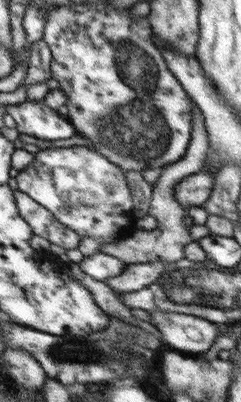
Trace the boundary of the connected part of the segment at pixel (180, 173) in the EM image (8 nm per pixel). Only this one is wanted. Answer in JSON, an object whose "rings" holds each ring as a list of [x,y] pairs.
{"rings":[[[191,101],[192,133],[186,153],[181,160],[162,167],[161,176],[157,183],[155,183],[155,187],[152,188],[152,200],[148,215],[154,216],[157,219],[157,227],[150,231],[143,229],[134,230],[126,234],[122,240],[115,241],[114,243],[103,243],[103,246],[101,246],[102,254],[118,258],[118,260],[121,260],[125,264],[145,264],[164,261],[165,263],[171,263],[171,266],[175,266],[178,261],[181,262],[185,259],[185,247],[195,240],[189,235],[189,226],[185,225],[184,219],[187,216],[187,210],[176,201],[172,188],[186,176],[199,173],[203,170],[210,148],[203,113],[195,104],[195,101]]]}

